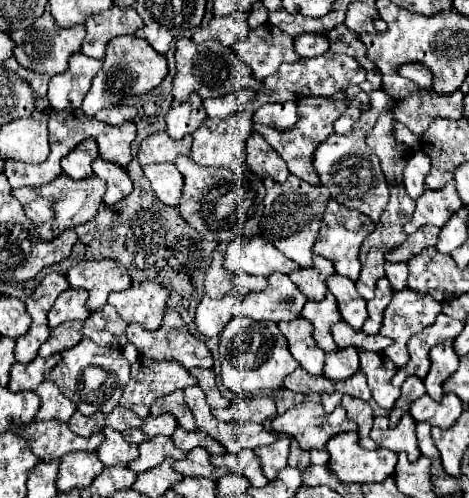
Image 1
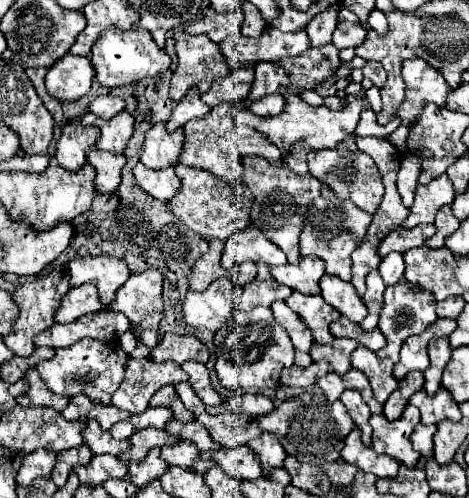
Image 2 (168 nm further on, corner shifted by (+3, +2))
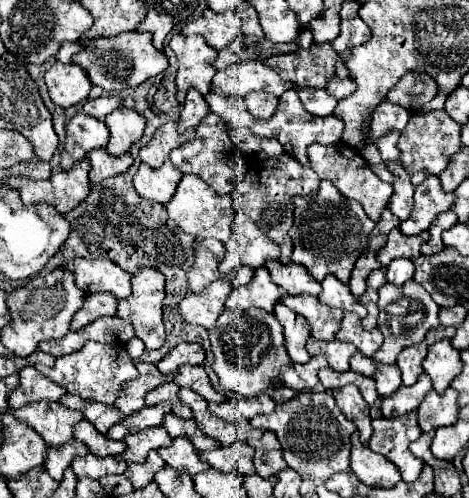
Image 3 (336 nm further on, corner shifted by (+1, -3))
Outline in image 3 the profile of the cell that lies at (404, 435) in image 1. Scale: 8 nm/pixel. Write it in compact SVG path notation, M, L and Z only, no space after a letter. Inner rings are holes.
M417 410L397 418L375 418L371 420L371 426L373 436L369 448L387 456L399 468L405 482L415 482L423 468L423 462L409 452L409 444L421 436Z

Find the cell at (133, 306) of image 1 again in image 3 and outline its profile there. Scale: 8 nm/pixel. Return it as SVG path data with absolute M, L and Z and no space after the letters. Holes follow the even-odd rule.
M139 268L131 278L131 284L133 294L119 300L117 316L133 324L135 336L145 342L147 350L157 350L165 344L165 328L161 320L165 276L153 268Z

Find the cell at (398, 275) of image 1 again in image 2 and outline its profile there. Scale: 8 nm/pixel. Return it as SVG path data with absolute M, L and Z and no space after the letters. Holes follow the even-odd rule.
M399 253L383 257L383 261L379 265L379 273L381 273L385 285L399 283L403 279L403 269L405 269L405 265L403 265L403 257Z

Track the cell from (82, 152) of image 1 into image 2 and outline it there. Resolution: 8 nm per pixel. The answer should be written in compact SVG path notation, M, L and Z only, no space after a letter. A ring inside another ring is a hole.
M67 123L63 127L61 139L57 141L57 153L55 153L57 163L71 173L79 171L87 163L85 157L87 149L93 149L97 139L99 139L97 127Z

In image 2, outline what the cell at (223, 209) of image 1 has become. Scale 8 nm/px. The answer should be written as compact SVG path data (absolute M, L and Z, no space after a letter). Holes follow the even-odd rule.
M181 163L175 165L175 171L181 179L181 189L177 195L169 201L171 211L187 223L191 231L201 235L203 239L221 239L225 241L233 231L241 231L251 223L251 207L253 207L253 193L249 187L245 187L245 195L241 195L237 189L229 189L225 181L219 181L213 173L185 167Z

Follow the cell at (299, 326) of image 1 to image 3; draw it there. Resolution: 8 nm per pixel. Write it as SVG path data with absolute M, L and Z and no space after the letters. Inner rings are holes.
M281 302L275 304L275 310L273 310L275 318L279 320L279 324L283 326L285 330L285 348L287 348L287 354L293 362L299 362L299 364L305 364L309 360L309 354L307 354L307 348L305 348L305 342L307 338L311 336L311 326L307 324L307 320L295 312L291 312L287 306L283 306Z

